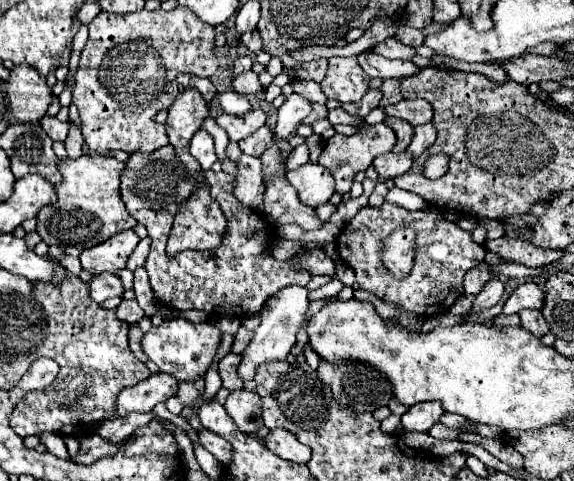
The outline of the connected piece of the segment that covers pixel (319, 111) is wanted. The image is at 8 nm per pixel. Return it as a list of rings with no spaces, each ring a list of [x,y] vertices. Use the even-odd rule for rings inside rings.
[[[312,103],[312,111],[310,111],[310,115],[304,119],[304,123],[306,123],[306,125],[312,125],[316,119],[324,119],[326,115],[328,115],[328,109],[326,109],[326,105]]]

